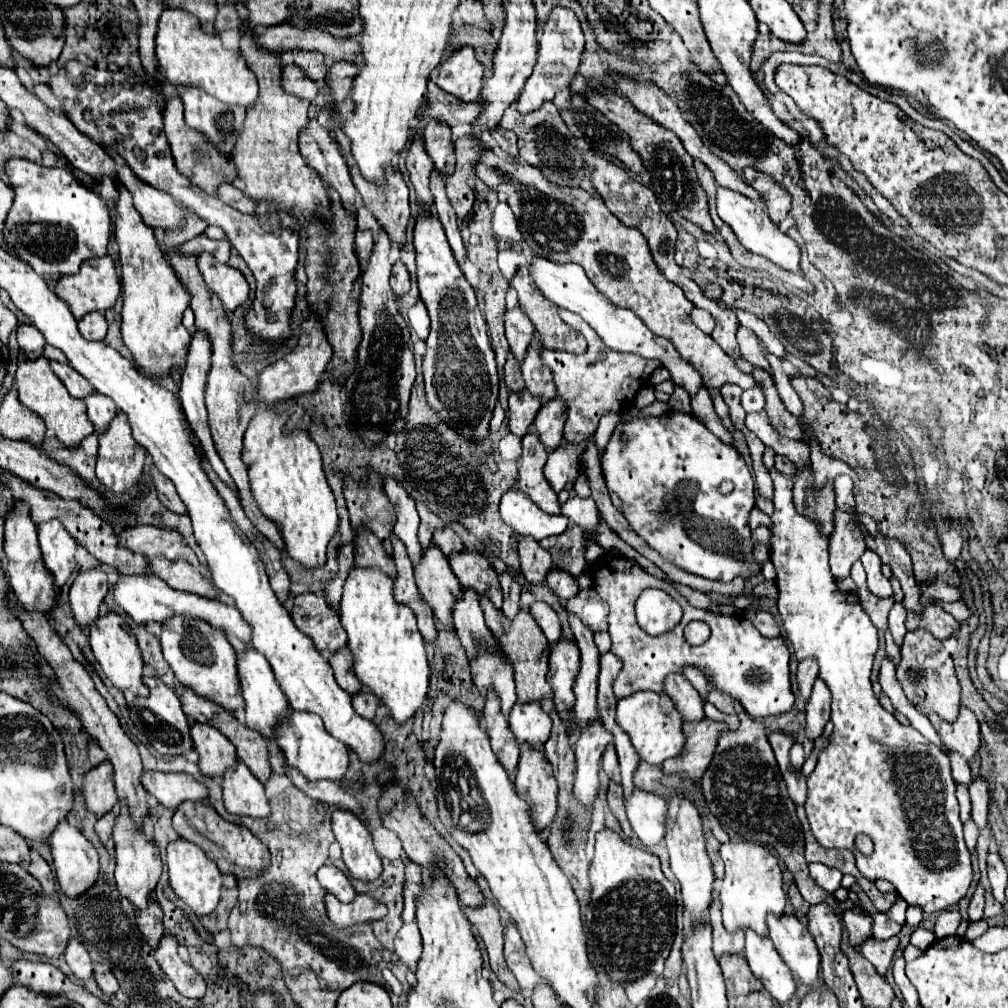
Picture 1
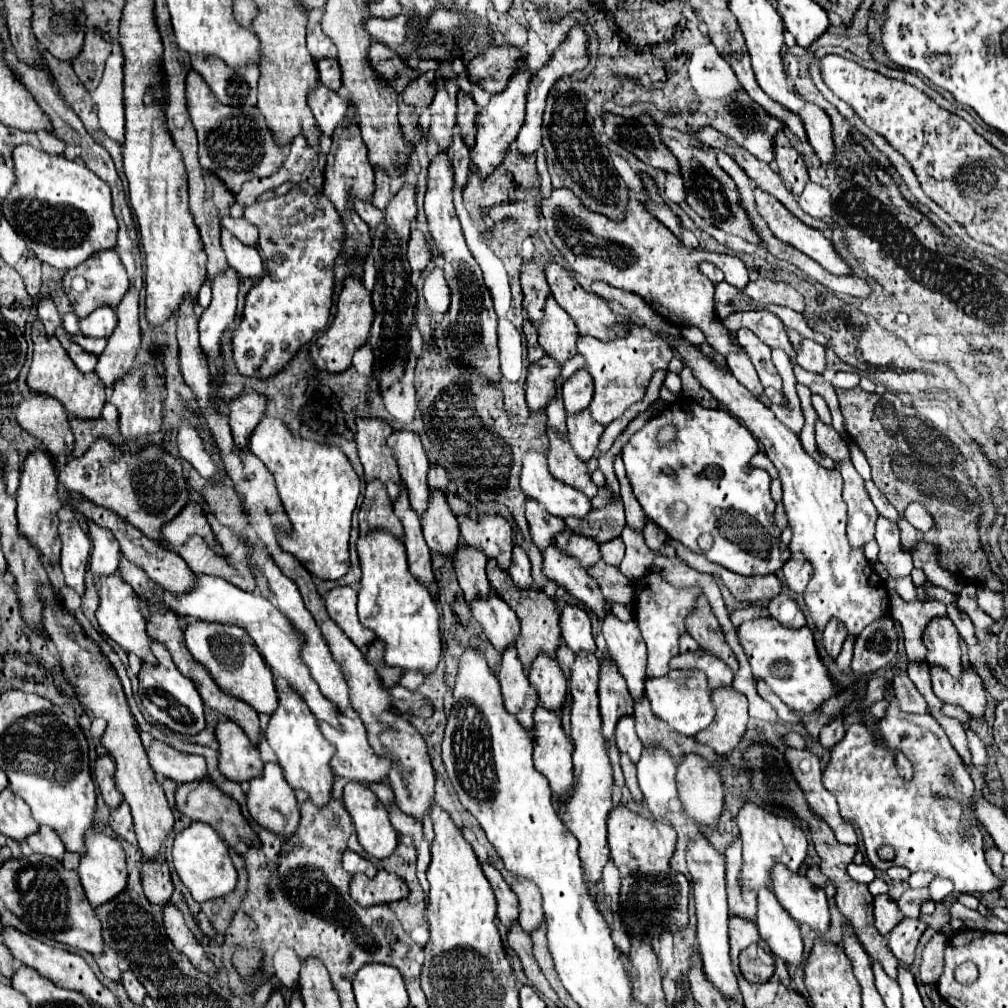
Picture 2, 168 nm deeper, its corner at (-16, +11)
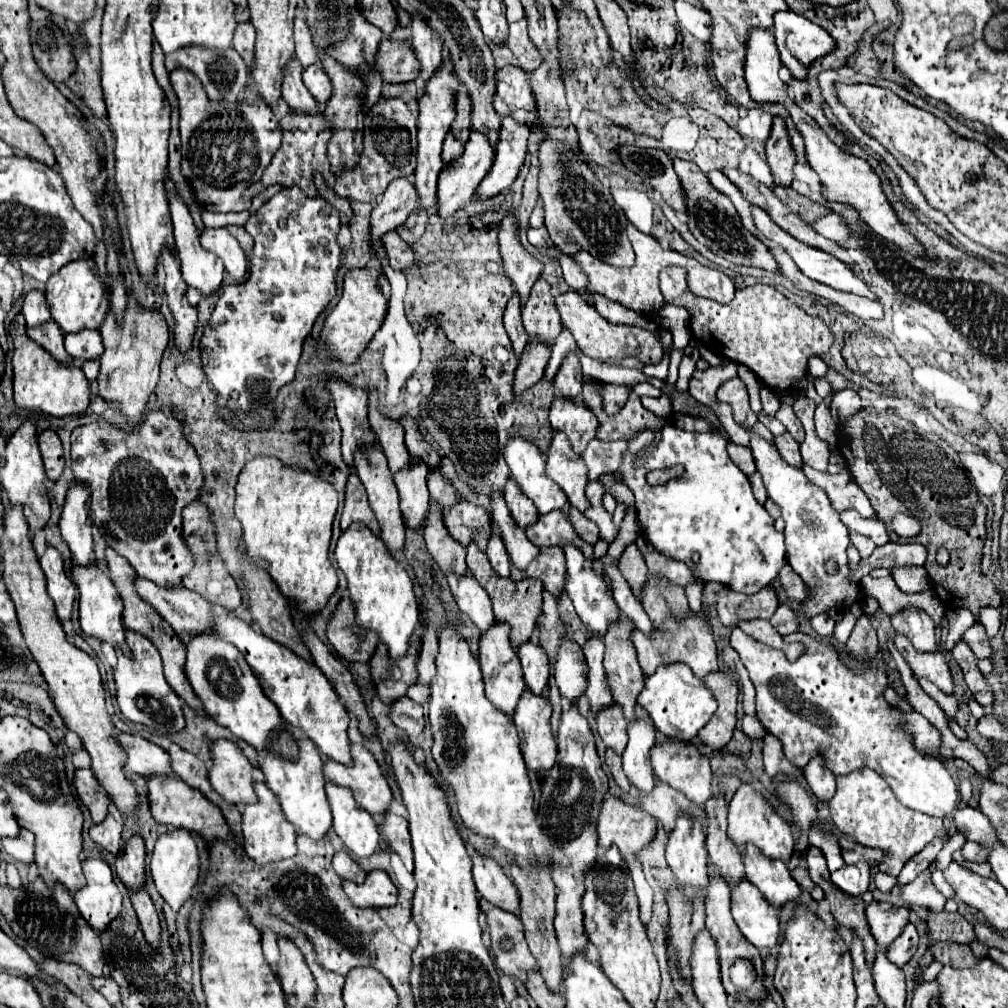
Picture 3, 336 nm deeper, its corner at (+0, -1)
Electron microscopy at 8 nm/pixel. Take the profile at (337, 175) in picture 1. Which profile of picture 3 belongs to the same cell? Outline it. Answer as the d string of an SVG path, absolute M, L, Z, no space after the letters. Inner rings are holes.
M292 58L292 62L284 68L284 82L282 82L282 98L288 102L292 110L318 114L318 102L312 98L308 88L302 82L302 66Z

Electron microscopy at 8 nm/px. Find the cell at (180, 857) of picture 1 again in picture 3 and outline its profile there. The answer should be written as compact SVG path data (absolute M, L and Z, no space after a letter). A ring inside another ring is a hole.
M174 828L174 830L164 832L156 840L156 848L154 848L152 860L150 860L150 874L152 874L152 880L154 880L160 896L170 904L172 910L178 912L180 906L190 898L190 892L192 892L194 884L198 882L198 874L200 874L200 860L198 860L196 842L192 840L188 830Z

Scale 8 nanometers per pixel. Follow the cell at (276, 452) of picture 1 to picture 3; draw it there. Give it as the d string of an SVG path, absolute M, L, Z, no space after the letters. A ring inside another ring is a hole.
M258 456L246 464L236 484L236 518L244 530L244 546L256 566L264 566L278 590L304 614L318 614L338 588L338 576L328 560L332 520L338 508L338 494L332 484L312 472L286 468L278 458Z

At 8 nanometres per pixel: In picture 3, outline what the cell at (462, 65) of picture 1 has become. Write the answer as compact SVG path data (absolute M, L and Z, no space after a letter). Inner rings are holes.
M504 66L496 72L494 108L500 116L512 116L520 124L536 124L536 98L522 68Z

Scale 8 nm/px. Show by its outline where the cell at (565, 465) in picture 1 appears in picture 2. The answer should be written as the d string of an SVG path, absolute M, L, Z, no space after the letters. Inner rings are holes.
M588 410L568 416L568 440L572 450L582 462L588 462L594 456L594 450L598 446L598 438L602 432L604 432L604 426L594 422Z

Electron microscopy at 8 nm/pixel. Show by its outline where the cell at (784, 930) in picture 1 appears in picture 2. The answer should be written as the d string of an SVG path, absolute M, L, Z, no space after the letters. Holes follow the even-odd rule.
M776 864L772 868L772 892L784 910L802 926L812 928L818 936L824 936L830 928L830 910L822 888L808 882L806 876L792 874L786 866Z

